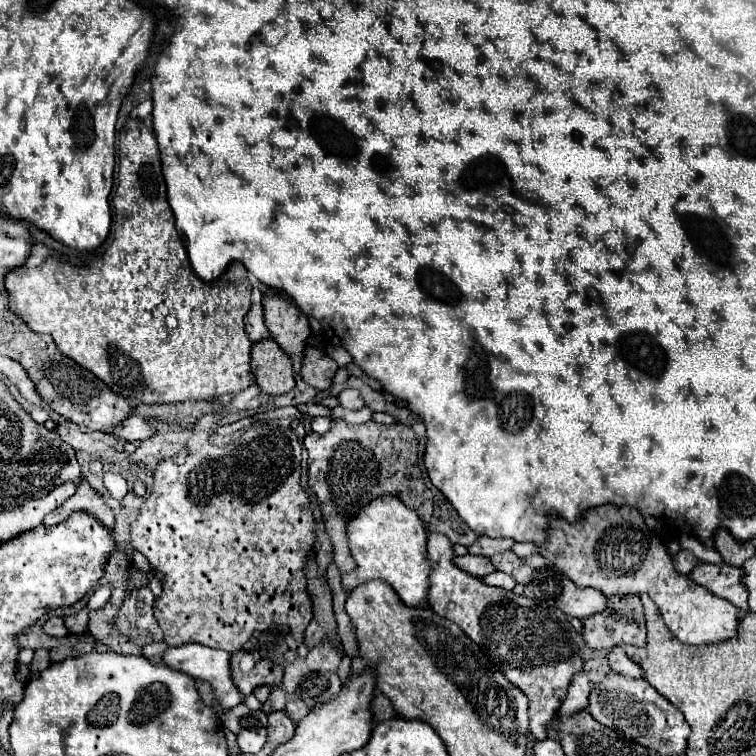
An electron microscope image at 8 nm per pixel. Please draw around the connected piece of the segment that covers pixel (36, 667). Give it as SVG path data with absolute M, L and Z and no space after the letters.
M43 648L35 650L35 656L33 656L31 664L29 664L29 672L31 672L31 674L39 674L39 672L45 670L47 666L49 666L49 652L43 650Z

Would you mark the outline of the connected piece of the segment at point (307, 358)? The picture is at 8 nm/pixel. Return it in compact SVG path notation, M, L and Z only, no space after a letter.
M313 346L305 348L301 362L301 378L315 390L327 390L337 368L337 362L329 358L323 350L317 350Z

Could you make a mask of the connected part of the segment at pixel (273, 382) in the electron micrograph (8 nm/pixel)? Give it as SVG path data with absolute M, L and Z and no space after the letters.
M273 338L253 344L251 368L257 378L257 386L269 396L287 394L295 388L291 360Z

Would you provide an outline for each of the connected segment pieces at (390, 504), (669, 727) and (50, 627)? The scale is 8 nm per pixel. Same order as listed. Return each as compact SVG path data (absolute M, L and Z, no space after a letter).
M387 496L377 498L359 516L349 522L349 548L357 568L347 572L341 578L343 590L353 590L355 586L379 578L385 580L405 602L409 608L429 608L429 576L431 576L431 562L427 558L427 530L417 514L403 506L399 498Z
M609 672L603 682L595 684L589 694L589 714L601 722L607 728L623 732L625 738L645 746L653 748L659 754L683 754L685 742L689 738L689 724L681 714L675 710L671 702L661 698L647 680L643 678L627 678L617 672Z
M49 618L43 624L43 632L49 634L49 636L55 636L55 638L63 638L67 634L67 628L63 626L63 620L61 618Z

